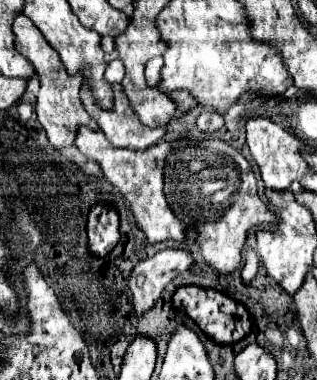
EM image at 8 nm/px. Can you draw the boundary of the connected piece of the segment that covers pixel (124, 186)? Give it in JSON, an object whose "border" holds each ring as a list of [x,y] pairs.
{"border":[[[88,127],[78,129],[76,147],[88,157],[98,161],[102,167],[104,177],[122,193],[126,203],[130,205],[134,213],[134,221],[138,229],[146,235],[148,243],[160,243],[160,241],[184,241],[186,239],[186,225],[176,219],[176,215],[170,211],[168,201],[164,197],[164,167],[166,167],[166,155],[172,151],[172,145],[162,141],[152,145],[146,151],[130,151],[130,149],[118,149],[106,141],[106,137],[100,131],[90,131]]]}

